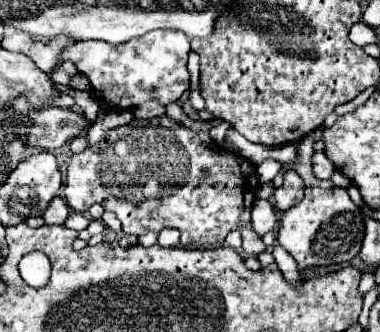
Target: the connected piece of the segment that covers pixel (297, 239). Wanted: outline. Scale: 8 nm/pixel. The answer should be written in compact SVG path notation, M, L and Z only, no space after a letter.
M308 134L302 138L298 148L298 158L294 164L282 164L282 168L290 168L306 184L306 196L302 202L292 206L280 216L278 242L286 248L286 252L298 262L298 270L306 270L312 266L332 266L350 262L358 256L364 238L364 216L350 200L344 188L330 188L330 182L322 182L312 174L312 156L314 156L314 136Z

